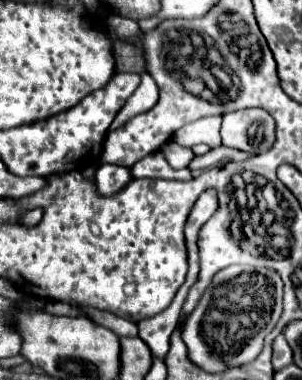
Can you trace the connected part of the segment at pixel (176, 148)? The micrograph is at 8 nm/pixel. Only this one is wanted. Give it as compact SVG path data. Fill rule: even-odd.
M175 141L165 143L165 145L161 147L161 151L163 151L163 155L167 157L167 161L169 161L169 165L171 165L173 169L183 169L183 167L187 167L187 165L195 159L195 155L193 155L191 149L185 149L185 147L177 145Z

